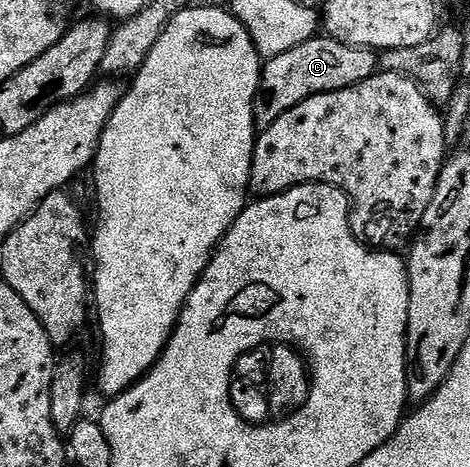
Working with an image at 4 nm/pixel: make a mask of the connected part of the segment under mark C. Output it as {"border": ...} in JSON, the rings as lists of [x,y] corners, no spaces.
{"border":[[[316,36],[305,40],[305,44],[297,44],[297,48],[289,48],[289,52],[281,52],[281,56],[266,59],[261,66],[259,91],[255,97],[255,128],[262,132],[268,130],[289,108],[297,108],[305,100],[318,94],[333,92],[341,88],[353,88],[353,84],[361,84],[361,80],[369,80],[380,69],[381,58],[376,51],[365,47],[350,47],[326,36]]]}

